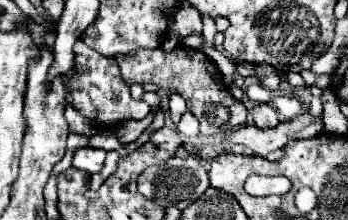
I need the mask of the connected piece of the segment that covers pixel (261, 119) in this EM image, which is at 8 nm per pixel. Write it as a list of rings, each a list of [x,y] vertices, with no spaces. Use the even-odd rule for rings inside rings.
[[[267,103],[263,105],[255,105],[253,111],[253,121],[259,129],[271,129],[271,127],[277,127],[279,125],[279,119],[277,119],[277,111],[273,107],[269,107]]]

